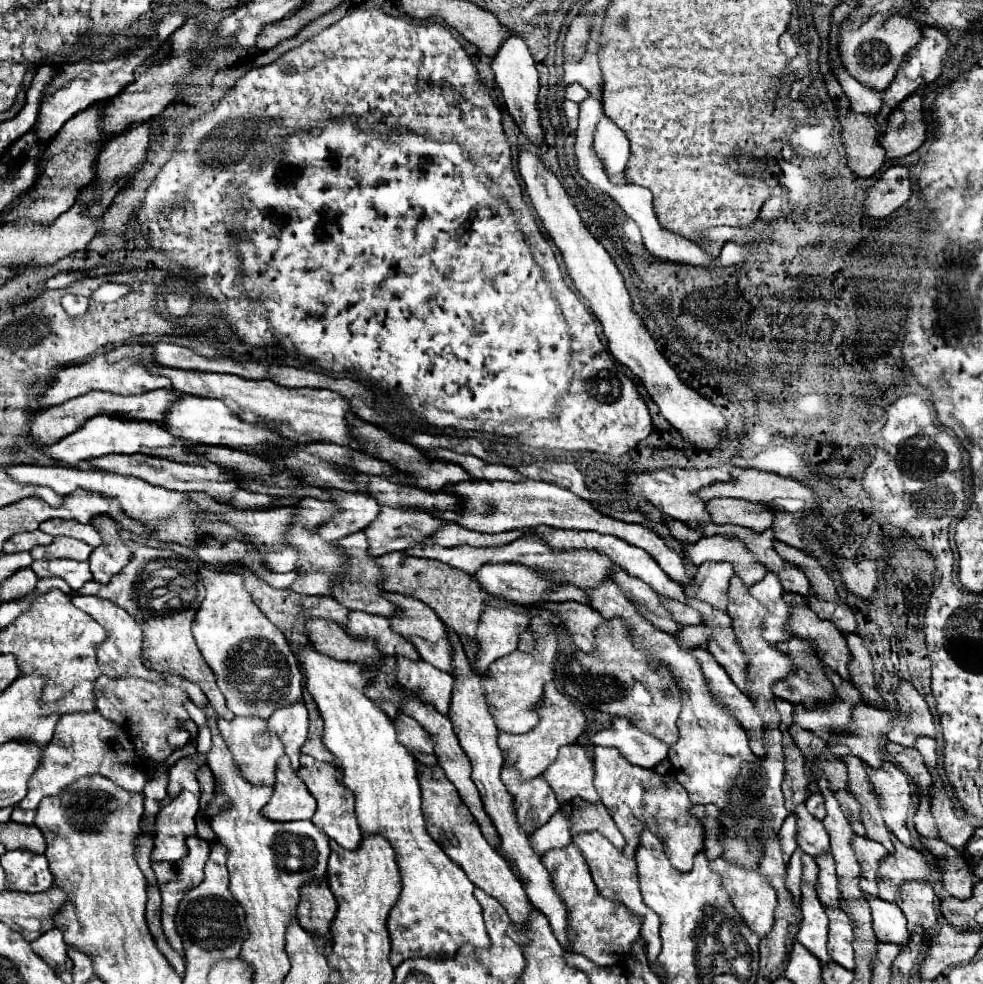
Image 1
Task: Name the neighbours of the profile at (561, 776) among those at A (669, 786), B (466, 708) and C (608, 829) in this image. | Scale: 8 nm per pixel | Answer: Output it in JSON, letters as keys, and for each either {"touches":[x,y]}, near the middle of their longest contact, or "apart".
{"A":{"touches":[594,776]},"B":"apart","C":{"touches":[584,800]}}

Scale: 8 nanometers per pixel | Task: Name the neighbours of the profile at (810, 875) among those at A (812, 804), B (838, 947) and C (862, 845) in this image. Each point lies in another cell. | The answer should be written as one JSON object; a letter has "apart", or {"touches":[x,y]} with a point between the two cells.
{"A":"apart","B":{"touches":[828,935]},"C":"apart"}

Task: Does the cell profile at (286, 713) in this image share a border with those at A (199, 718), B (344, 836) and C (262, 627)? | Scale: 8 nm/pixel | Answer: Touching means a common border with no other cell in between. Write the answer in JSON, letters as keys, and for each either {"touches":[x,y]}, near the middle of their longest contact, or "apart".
{"A":"apart","B":{"touches":[299,763]},"C":{"touches":[283,706]}}

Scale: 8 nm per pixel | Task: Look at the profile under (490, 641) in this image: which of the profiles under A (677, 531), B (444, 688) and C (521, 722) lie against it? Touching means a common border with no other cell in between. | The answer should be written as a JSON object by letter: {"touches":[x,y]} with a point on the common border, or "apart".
{"A":"apart","B":"apart","C":{"touches":[500,657]}}

